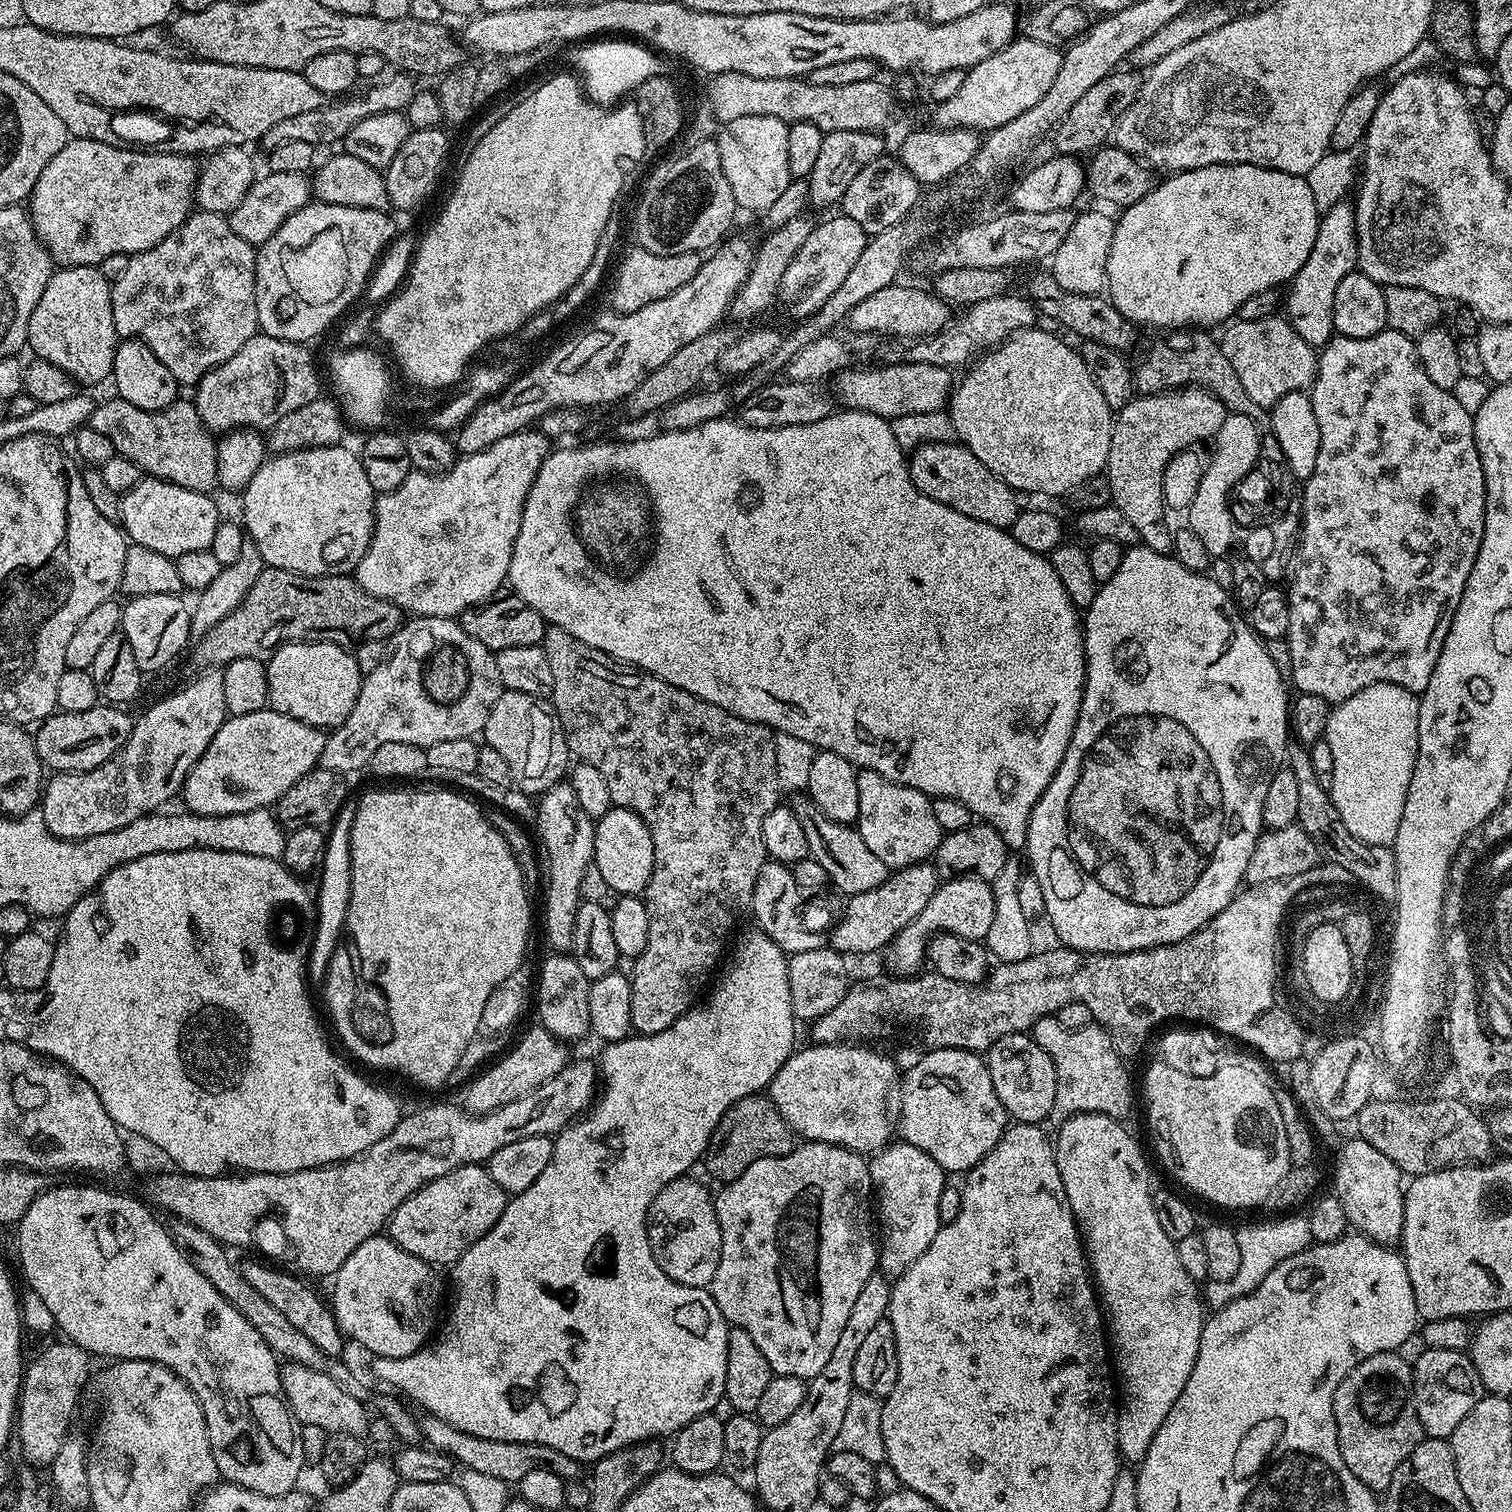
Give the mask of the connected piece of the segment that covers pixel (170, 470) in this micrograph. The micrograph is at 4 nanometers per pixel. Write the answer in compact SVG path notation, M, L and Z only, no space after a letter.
M119 398L99 401L92 415L90 426L94 430L106 434L110 442L114 442L117 453L126 457L134 466L138 466L141 473L158 480L168 480L171 484L182 486L191 492L211 493L212 487L217 487L216 475L218 474L218 454L216 453L217 437L208 431L208 427L202 422L195 403L191 399L176 399L168 408L157 412L138 410L138 406L130 406L130 402Z

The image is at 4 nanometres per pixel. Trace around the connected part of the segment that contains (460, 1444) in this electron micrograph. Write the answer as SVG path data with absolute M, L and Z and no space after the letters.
M421 1415L418 1420L418 1432L427 1447L435 1448L437 1452L444 1452L452 1457L457 1465L479 1470L482 1474L490 1474L494 1478L502 1478L509 1482L519 1482L530 1470L550 1470L557 1472L565 1482L581 1479L581 1461L572 1460L558 1450L550 1450L550 1446L541 1444L519 1444L518 1442L502 1442L490 1438L478 1438L474 1434L466 1434L450 1422L442 1422L442 1418Z

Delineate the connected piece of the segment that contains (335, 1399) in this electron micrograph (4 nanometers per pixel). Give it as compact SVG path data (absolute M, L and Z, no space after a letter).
M288 1362L280 1369L280 1381L288 1411L292 1413L292 1419L297 1425L318 1426L323 1432L333 1436L367 1437L370 1412L364 1409L365 1401L354 1398L354 1394L346 1394L346 1390L342 1390L342 1386L334 1382L334 1378L301 1364Z

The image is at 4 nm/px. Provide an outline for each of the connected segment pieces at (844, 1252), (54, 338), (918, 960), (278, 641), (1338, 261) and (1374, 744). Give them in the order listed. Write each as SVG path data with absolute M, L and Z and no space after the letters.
M800 1142L793 1147L790 1154L785 1156L771 1156L758 1158L738 1178L727 1181L724 1188L714 1196L716 1217L722 1234L722 1246L718 1258L718 1270L714 1274L710 1291L718 1310L728 1321L729 1325L746 1330L750 1338L762 1350L766 1362L770 1362L770 1370L777 1376L793 1376L805 1382L811 1382L821 1372L834 1351L834 1346L846 1326L846 1318L850 1318L850 1309L854 1306L862 1286L866 1286L866 1278L874 1275L878 1268L878 1236L872 1233L874 1228L874 1204L872 1179L868 1169L869 1161L859 1152L852 1152L840 1144L827 1144L826 1142Z
M61 267L53 271L50 282L46 282L46 290L42 290L42 298L38 298L38 306L34 306L34 314L30 314L27 347L32 347L39 359L58 366L58 370L66 370L73 380L84 385L96 384L99 380L107 381L111 377L117 343L112 313L112 285L101 274L99 267Z
M962 876L948 878L937 887L934 898L926 902L922 914L910 922L897 934L887 948L883 949L882 956L888 959L893 973L916 974L925 967L926 949L928 941L937 932L953 932L962 938L983 941L990 930L990 922L994 922L994 894L989 881L980 880L977 876Z
M265 567L258 574L258 582L250 586L250 594L218 626L211 628L206 635L199 637L196 653L192 660L197 669L220 668L238 658L264 660L272 655L281 644L298 644L301 642L326 642L355 646L364 640L387 641L402 626L402 609L391 600L383 600L366 591L355 578L342 576L299 576L296 572L287 572L281 568Z
M1343 200L1321 215L1319 235L1315 239L1314 250L1303 263L1302 270L1292 278L1287 289L1288 297L1285 300L1283 297L1282 300L1283 315L1308 344L1323 346L1332 339L1336 332L1334 293L1342 278L1355 271L1358 263L1355 209Z
M1390 682L1358 690L1328 713L1322 739L1334 754L1330 795L1336 815L1363 844L1395 845L1418 754L1417 693Z

